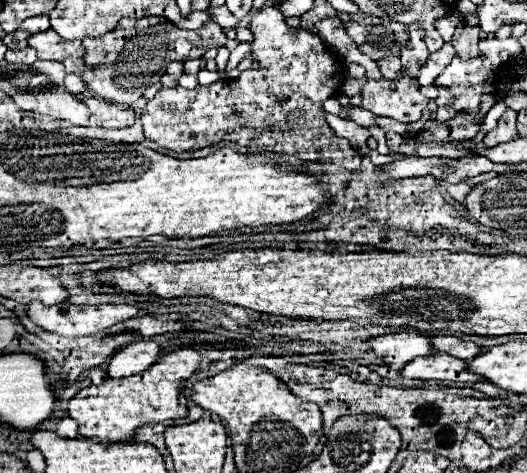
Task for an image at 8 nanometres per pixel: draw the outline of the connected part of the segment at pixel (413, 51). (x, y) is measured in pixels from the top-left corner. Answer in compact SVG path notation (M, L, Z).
M409 25L407 27L409 31L409 43L401 49L401 63L403 63L403 69L407 75L413 75L413 79L419 75L419 69L425 65L429 57L429 51L423 43L423 31L421 27L417 25Z

